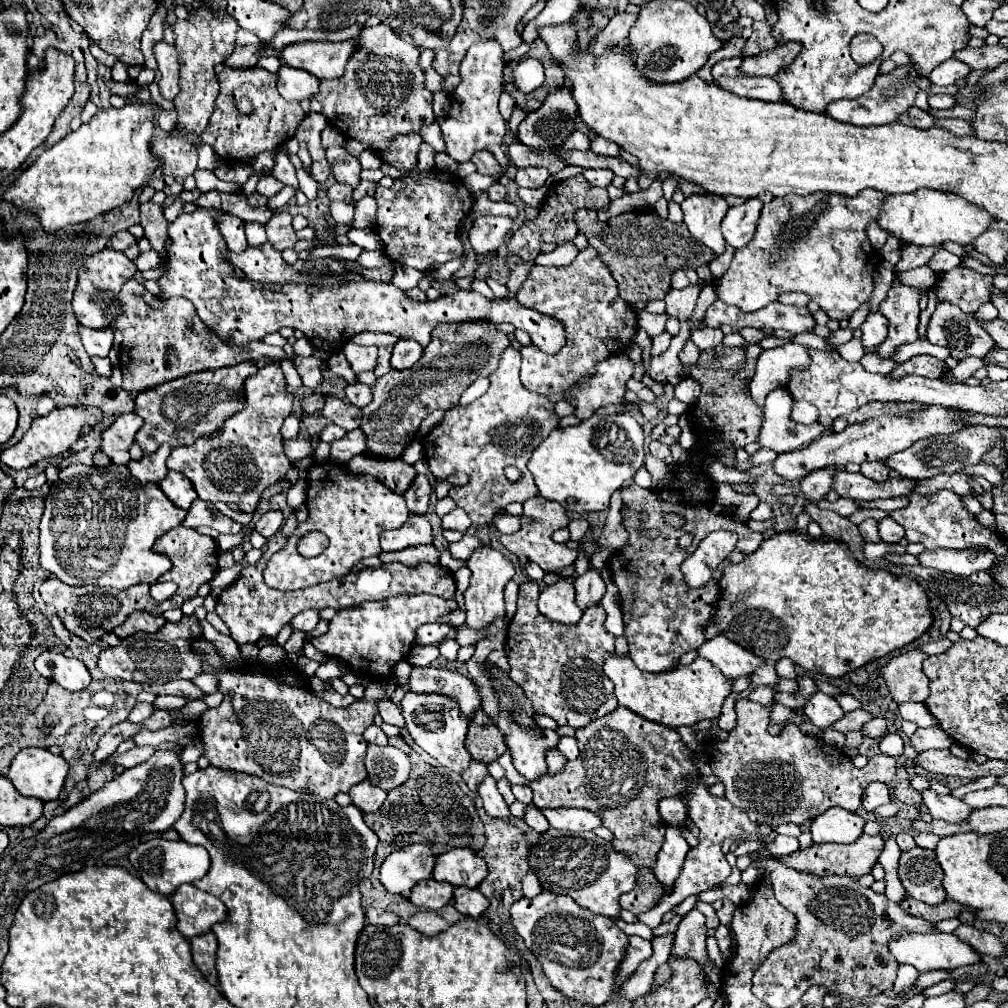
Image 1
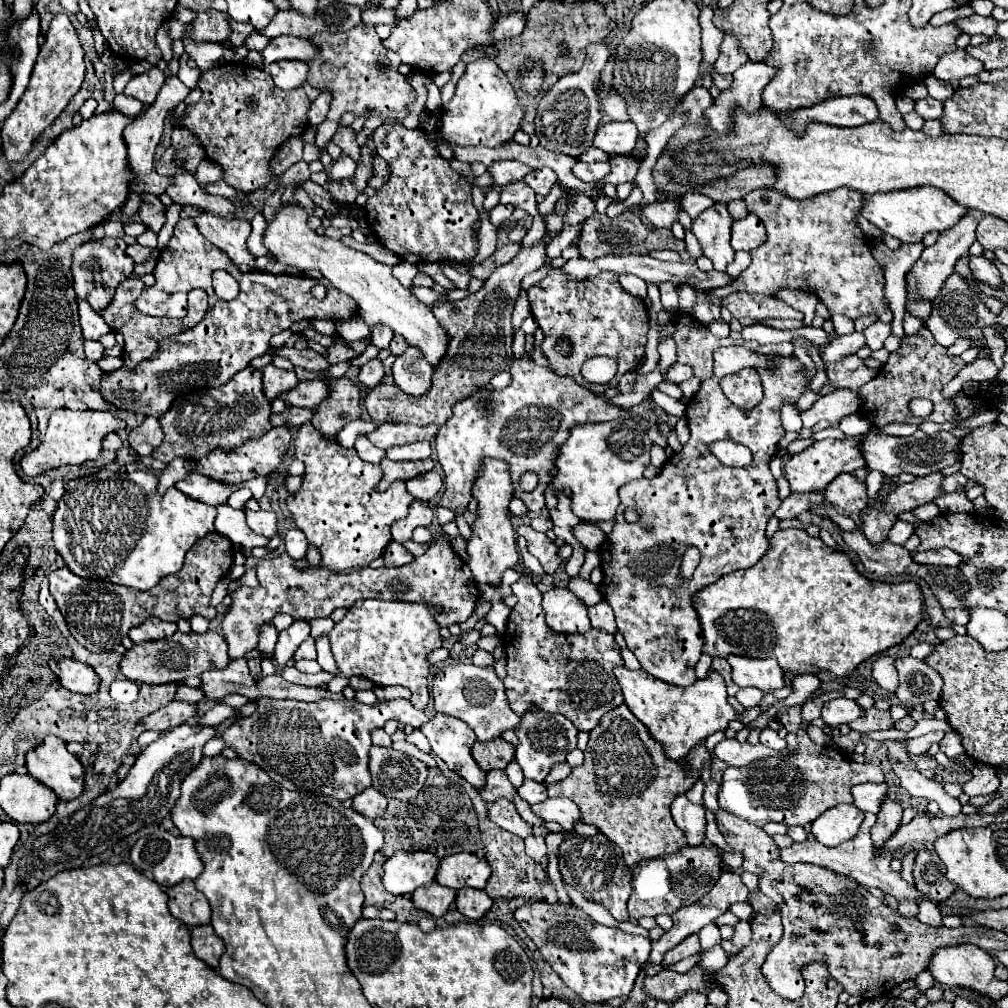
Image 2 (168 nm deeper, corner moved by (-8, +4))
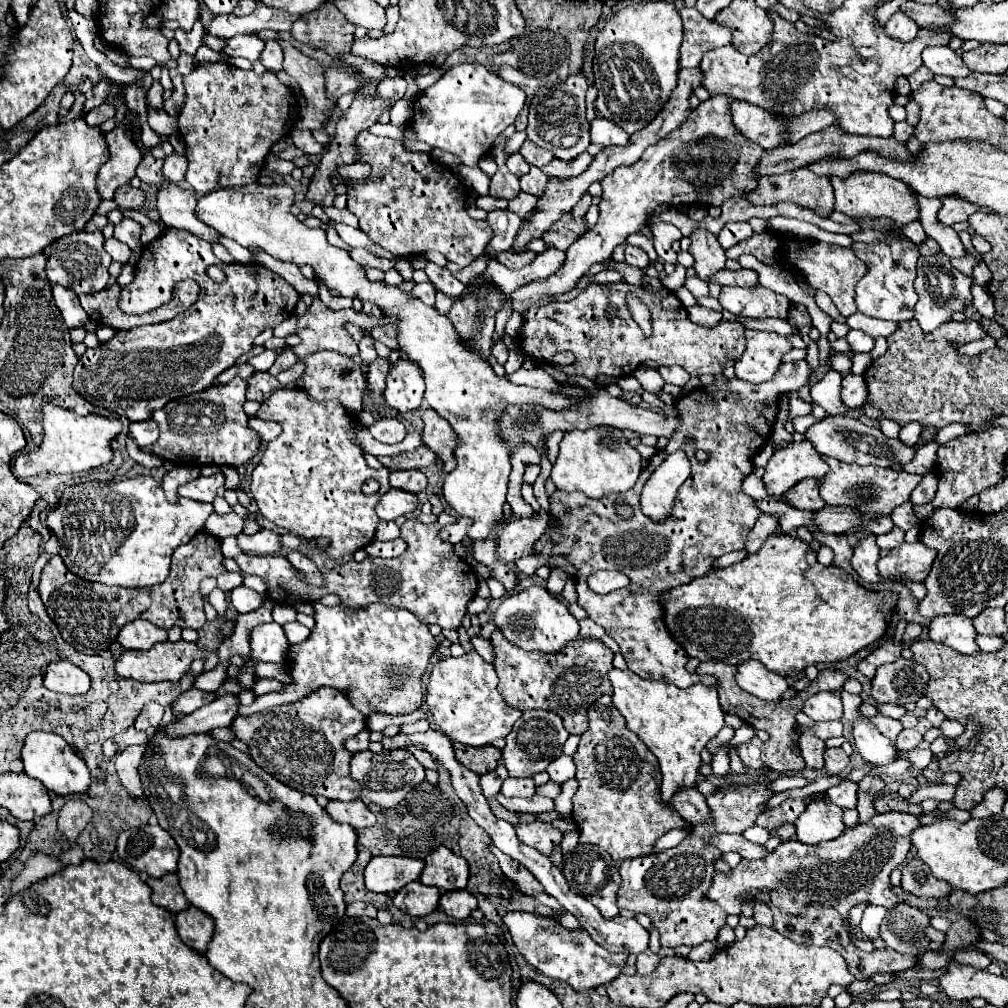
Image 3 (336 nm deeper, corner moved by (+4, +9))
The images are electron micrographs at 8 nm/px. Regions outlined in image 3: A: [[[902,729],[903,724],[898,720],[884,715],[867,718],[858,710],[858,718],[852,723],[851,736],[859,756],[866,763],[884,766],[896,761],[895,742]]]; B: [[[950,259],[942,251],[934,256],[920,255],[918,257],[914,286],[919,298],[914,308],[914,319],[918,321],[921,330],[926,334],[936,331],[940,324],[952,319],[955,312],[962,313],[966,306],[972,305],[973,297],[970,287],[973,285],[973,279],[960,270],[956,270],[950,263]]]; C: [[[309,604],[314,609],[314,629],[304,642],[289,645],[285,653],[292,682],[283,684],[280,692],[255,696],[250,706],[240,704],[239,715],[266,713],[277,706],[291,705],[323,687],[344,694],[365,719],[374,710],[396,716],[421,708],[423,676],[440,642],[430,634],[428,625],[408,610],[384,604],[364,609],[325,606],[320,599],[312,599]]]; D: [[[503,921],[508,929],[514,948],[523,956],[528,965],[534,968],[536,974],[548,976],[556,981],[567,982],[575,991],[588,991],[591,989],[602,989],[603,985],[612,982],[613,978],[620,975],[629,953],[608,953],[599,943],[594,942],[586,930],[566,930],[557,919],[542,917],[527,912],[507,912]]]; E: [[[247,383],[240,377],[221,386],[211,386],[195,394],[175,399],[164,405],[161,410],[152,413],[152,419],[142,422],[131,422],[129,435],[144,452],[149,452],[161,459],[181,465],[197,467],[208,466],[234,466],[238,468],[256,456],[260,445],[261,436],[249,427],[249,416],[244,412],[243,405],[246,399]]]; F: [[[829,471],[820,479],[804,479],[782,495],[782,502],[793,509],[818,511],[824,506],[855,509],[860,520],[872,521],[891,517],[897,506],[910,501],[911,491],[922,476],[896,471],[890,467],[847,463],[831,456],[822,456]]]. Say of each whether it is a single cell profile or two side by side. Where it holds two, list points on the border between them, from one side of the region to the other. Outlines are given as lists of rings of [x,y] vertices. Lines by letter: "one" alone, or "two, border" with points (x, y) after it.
A: two, border (871, 718), (870, 720), (875, 727), (894, 745)
B: one
C: one
D: one
E: two, border (153, 418), (158, 428), (158, 436), (154, 442), (148, 444), (143, 449)
F: two, border (818, 480), (819, 496), (827, 505)

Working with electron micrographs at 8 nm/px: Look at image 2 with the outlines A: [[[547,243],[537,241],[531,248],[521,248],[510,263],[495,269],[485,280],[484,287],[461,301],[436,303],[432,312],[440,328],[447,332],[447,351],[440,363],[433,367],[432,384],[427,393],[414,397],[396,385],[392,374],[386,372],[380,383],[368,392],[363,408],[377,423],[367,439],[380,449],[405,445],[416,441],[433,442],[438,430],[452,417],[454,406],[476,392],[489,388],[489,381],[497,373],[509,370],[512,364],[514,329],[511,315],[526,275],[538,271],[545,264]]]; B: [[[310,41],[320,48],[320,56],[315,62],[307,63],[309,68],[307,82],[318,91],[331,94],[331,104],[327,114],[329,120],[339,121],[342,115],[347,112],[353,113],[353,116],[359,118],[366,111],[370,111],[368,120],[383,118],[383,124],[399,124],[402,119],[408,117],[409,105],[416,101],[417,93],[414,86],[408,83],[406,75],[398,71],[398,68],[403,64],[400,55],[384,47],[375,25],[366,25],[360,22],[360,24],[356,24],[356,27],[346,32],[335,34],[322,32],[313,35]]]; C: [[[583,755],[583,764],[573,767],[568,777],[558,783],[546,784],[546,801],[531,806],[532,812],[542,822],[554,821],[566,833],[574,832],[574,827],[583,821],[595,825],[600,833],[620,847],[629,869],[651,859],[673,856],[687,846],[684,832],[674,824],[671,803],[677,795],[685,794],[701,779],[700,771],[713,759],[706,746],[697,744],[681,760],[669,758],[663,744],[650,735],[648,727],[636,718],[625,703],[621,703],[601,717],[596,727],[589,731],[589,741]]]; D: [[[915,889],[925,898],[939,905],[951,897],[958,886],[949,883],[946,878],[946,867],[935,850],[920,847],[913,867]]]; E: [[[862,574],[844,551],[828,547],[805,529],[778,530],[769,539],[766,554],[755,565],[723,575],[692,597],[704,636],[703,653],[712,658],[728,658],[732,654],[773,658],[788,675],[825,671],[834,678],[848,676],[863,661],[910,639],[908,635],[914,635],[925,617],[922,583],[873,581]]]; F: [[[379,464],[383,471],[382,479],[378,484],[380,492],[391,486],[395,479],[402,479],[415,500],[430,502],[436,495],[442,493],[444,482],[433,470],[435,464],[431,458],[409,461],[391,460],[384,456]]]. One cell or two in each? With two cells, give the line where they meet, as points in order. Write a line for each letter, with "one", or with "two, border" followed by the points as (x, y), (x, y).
A: two, border (377, 424), (380, 422), (401, 422), (422, 425), (434, 422), (440, 426)
B: one
C: two, border (548, 798), (558, 796), (569, 798), (582, 812), (583, 820)
D: one
E: one
F: two, border (433, 470), (427, 470), (404, 481)

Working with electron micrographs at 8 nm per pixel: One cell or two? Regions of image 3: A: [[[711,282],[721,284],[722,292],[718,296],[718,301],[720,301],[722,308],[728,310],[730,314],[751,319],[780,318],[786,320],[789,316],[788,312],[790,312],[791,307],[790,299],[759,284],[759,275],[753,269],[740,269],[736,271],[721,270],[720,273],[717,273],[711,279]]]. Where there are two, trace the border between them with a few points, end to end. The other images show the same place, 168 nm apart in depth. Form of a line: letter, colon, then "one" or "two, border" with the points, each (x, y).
A: two, border (758, 283), (751, 286), (722, 286)

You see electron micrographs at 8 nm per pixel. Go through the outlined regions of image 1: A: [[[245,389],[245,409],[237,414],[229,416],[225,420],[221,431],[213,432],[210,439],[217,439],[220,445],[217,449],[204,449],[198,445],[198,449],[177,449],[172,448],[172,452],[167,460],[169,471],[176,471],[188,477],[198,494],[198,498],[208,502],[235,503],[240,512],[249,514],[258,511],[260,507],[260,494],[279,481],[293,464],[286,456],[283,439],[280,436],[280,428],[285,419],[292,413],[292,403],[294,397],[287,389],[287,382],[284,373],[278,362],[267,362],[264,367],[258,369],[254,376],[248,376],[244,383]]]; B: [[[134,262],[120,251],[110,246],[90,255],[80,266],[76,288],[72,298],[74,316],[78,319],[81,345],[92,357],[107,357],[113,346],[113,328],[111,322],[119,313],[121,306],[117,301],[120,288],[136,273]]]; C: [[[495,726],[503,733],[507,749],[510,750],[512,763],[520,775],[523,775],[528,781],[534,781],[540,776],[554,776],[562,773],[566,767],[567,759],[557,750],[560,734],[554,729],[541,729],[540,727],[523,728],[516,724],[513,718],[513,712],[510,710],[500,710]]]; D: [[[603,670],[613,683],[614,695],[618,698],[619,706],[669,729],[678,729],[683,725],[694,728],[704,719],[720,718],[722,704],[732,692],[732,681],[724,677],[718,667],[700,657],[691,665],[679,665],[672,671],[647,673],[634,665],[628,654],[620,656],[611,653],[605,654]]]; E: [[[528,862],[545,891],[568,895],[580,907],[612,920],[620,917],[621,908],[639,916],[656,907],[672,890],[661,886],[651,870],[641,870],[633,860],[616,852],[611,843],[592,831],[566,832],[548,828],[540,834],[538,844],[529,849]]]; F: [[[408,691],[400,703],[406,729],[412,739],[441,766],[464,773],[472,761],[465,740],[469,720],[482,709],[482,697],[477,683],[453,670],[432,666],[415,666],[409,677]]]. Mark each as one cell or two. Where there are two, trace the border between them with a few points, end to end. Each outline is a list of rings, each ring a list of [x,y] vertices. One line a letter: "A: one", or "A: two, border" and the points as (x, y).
A: one
B: two, border (80, 325), (96, 329), (110, 326)
C: two, border (556, 750), (550, 749), (546, 753), (544, 760), (547, 773)
D: one
E: two, border (641, 870), (635, 878), (635, 884), (618, 899), (618, 904), (621, 907)
F: two, border (410, 691), (446, 695), (455, 701), (459, 712), (468, 720)

